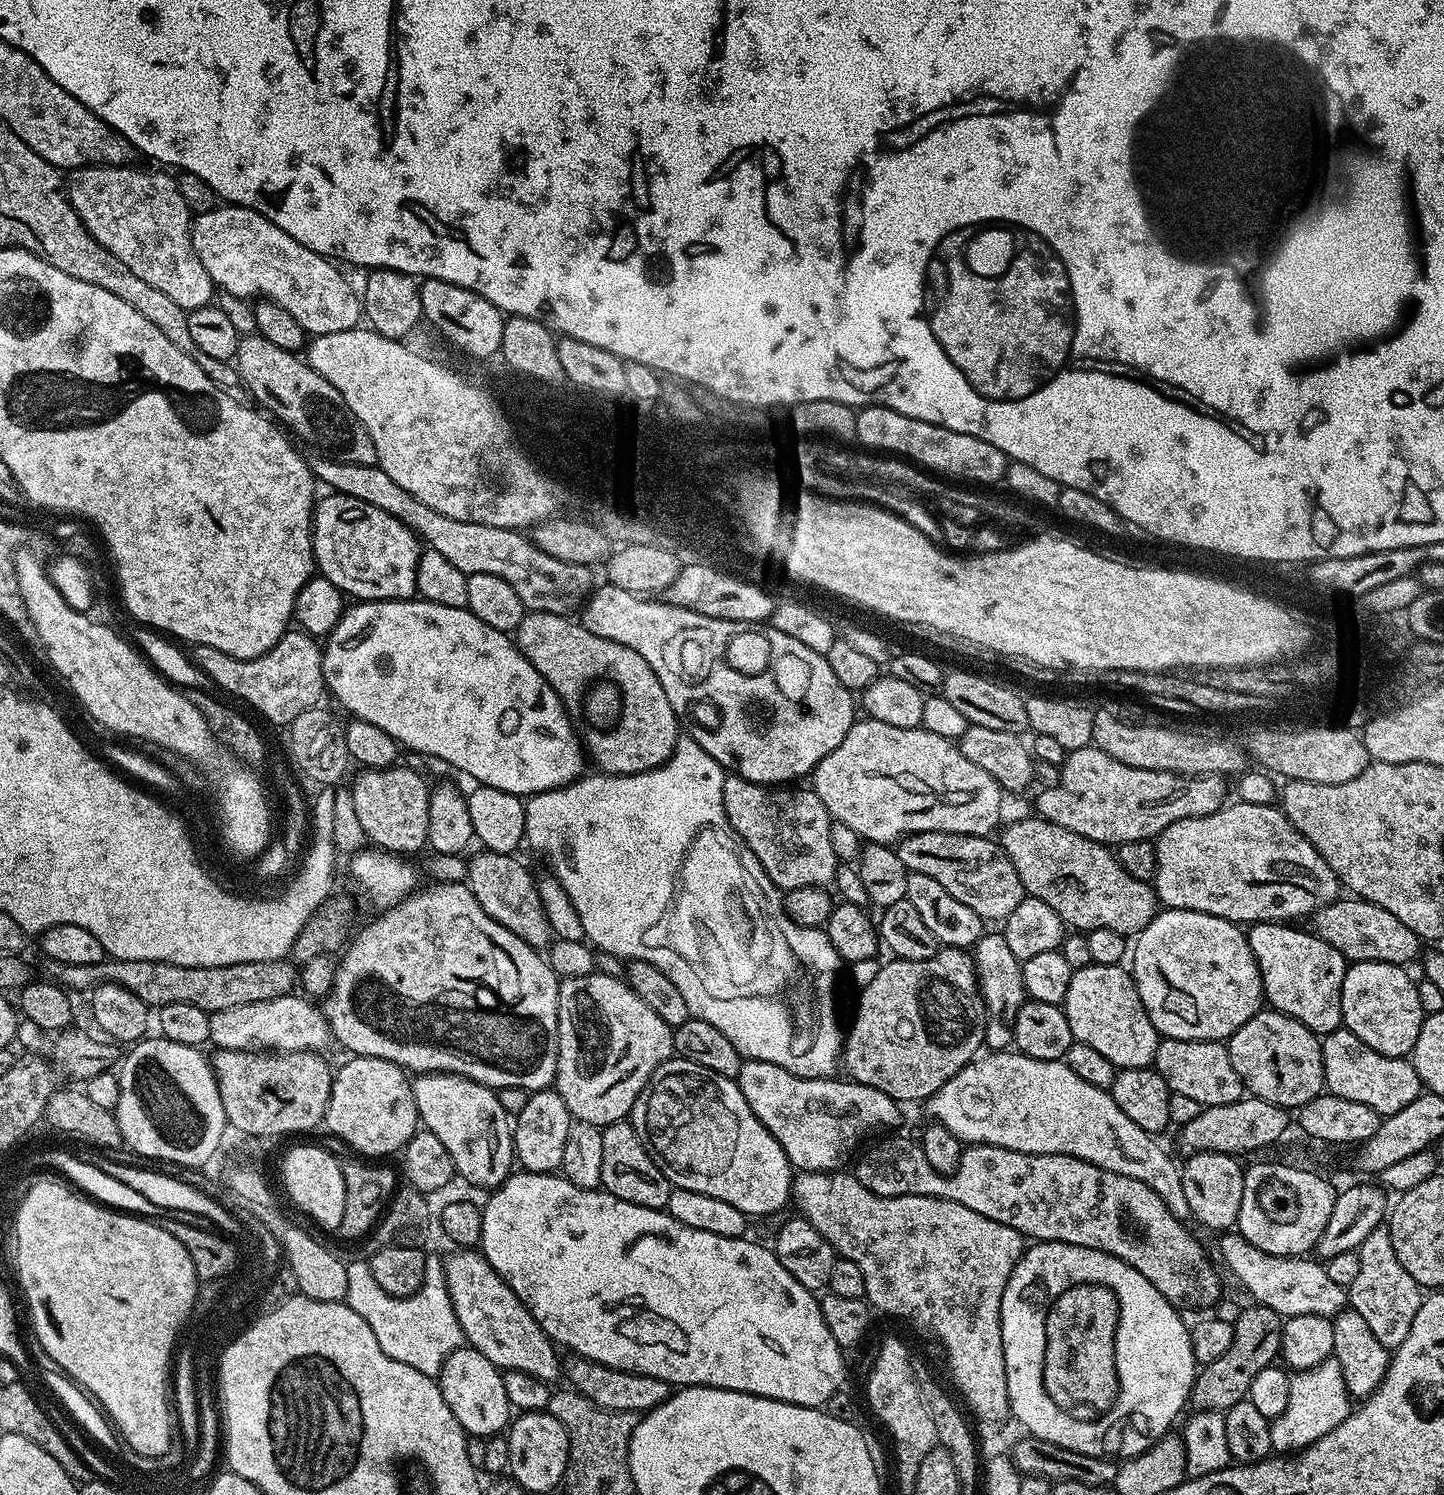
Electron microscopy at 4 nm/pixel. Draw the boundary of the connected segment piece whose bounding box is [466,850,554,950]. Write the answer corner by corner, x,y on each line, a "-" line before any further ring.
480,850
476,857
468,860
467,886
478,898
482,910
494,918
510,934
518,934
522,942
531,948
544,950
553,943
554,936
546,911
543,910
542,898
539,897
537,877
528,873
528,868
515,855
506,852

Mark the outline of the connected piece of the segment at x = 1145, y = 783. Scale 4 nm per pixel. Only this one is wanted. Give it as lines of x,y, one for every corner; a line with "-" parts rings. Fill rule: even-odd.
1095,746
1067,753
1059,769
1060,783
1039,793
1037,813
1105,846
1119,846
1147,836
1155,838
1162,825
1214,814
1225,807
1230,796
1229,785
1224,785
1227,783
1221,775
1185,778
1173,772
1131,768

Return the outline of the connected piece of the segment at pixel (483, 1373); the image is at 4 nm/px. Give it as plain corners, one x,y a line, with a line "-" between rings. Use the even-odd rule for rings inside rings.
461,1346
446,1358
438,1377
442,1398
450,1406
450,1414
458,1418
468,1436
498,1436
509,1427
514,1416
510,1398
506,1398
504,1372
486,1358
477,1348

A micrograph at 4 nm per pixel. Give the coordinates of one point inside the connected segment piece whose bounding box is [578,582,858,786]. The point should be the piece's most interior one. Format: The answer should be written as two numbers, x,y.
767,708

